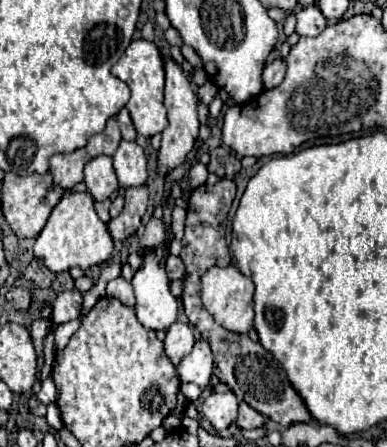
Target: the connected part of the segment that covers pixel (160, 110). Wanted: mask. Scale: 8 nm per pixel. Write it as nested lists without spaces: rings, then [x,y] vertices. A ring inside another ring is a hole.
[[[133,40],[125,54],[119,58],[119,62],[111,68],[111,72],[123,80],[131,88],[131,98],[127,102],[127,108],[131,112],[131,120],[135,124],[135,130],[147,138],[151,138],[157,132],[163,132],[167,126],[167,110],[163,106],[163,86],[165,86],[165,68],[159,48],[149,40]]]

